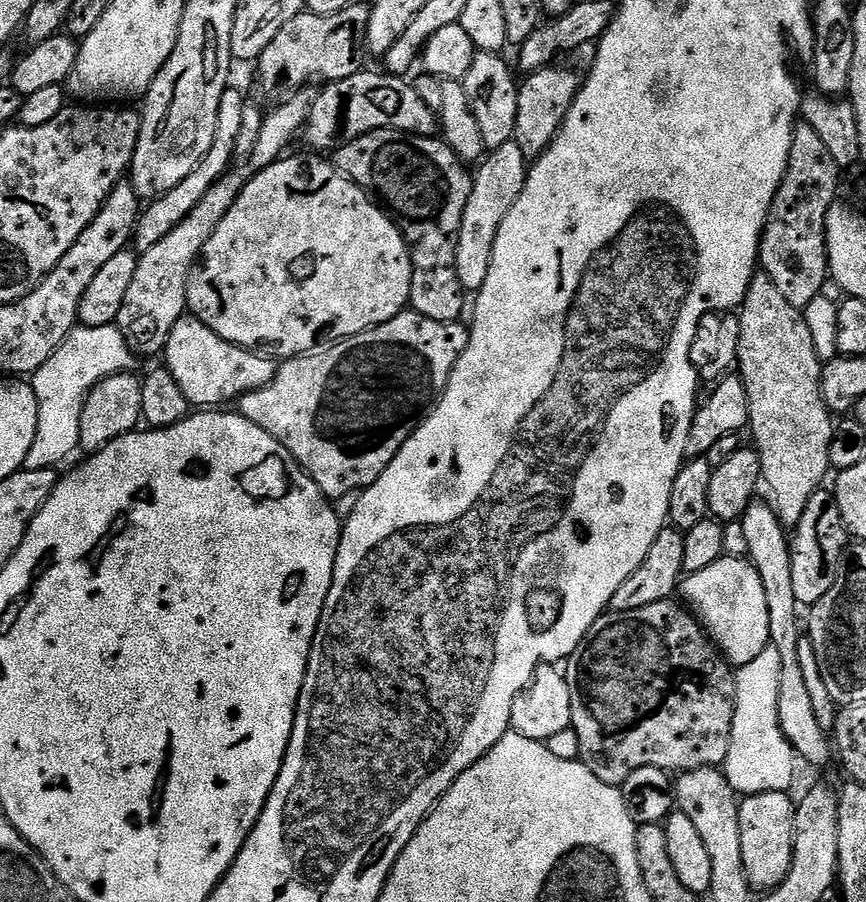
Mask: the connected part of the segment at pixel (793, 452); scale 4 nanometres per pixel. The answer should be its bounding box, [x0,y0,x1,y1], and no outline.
[735,271,834,530]

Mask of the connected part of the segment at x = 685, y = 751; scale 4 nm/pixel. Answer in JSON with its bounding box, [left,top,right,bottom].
[566,599,736,786]

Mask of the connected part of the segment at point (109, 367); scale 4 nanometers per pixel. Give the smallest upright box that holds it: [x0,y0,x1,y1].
[24,324,134,468]

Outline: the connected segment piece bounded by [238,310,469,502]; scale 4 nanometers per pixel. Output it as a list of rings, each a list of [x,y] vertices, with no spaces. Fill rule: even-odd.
[[[411,310],[399,312],[394,318],[390,318],[390,322],[377,324],[369,332],[352,336],[349,340],[341,340],[340,343],[325,347],[323,350],[309,352],[307,356],[294,356],[285,359],[277,367],[276,376],[266,387],[248,392],[240,397],[238,411],[240,415],[250,418],[250,422],[254,422],[254,426],[262,426],[262,430],[266,430],[266,434],[274,434],[274,438],[278,438],[278,442],[282,442],[282,446],[286,446],[286,450],[290,450],[290,454],[300,463],[300,469],[316,483],[318,490],[322,490],[322,494],[334,502],[346,494],[369,488],[371,484],[378,482],[378,478],[387,470],[390,462],[394,462],[398,450],[402,450],[402,446],[412,437],[414,430],[418,430],[420,423],[428,417],[428,413],[435,408],[436,401],[446,390],[446,386],[450,382],[450,374],[454,370],[458,358],[468,348],[468,334],[469,329],[455,320],[434,322],[434,318],[426,318]]]

